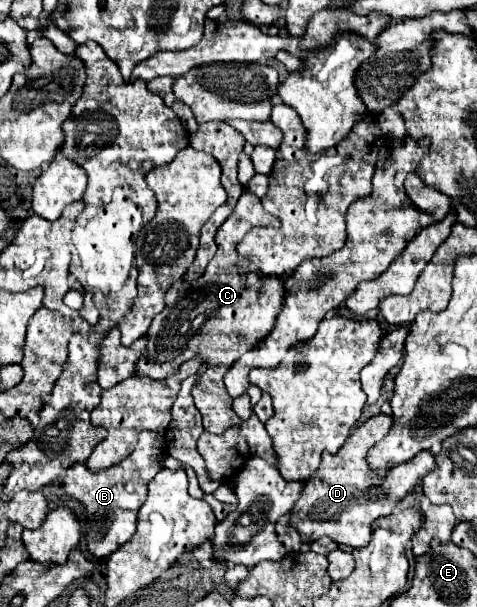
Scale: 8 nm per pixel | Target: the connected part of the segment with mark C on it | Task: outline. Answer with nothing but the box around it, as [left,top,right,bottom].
[136,266,284,466]

